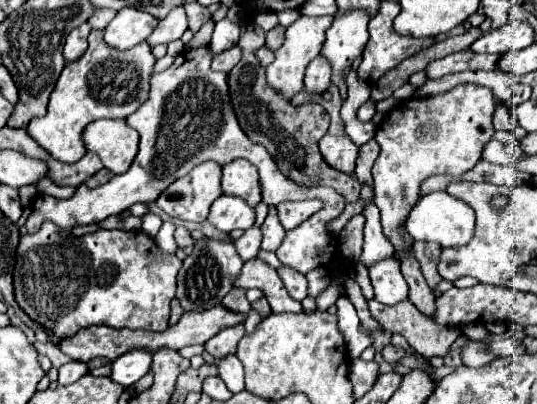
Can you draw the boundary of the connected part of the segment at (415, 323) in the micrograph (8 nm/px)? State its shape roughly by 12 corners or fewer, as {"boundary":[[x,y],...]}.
{"boundary":[[405,298],[369,302],[371,316],[425,356],[445,356],[461,330],[435,326]]}

